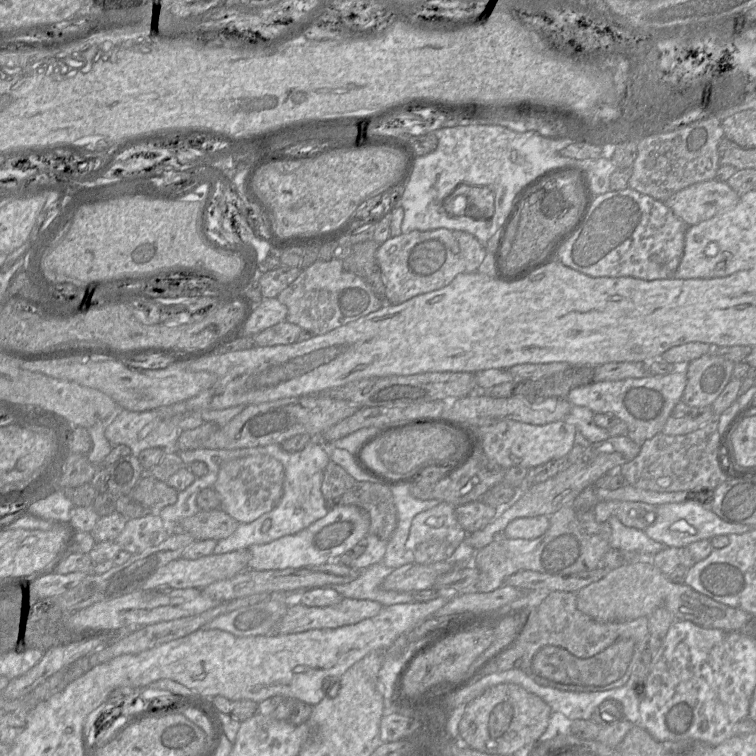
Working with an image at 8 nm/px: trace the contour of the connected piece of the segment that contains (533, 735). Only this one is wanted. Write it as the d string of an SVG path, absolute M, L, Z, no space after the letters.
M497 684L464 707L458 725L459 739L468 747L488 754L521 754L539 742L551 713L550 706L543 699L521 686Z

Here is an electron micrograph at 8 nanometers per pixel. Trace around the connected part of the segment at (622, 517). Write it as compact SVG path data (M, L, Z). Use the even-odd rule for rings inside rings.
M610 500L598 501L592 511L599 523L616 517L623 525L644 531L655 521L656 507L644 502Z

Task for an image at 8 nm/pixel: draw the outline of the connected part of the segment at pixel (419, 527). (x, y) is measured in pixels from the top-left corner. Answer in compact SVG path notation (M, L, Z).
M439 502L438 505L418 513L413 518L406 548L413 554L414 561L420 564L453 560L456 556L465 558L468 552L473 552L464 550L464 540L467 535L456 518L455 507L446 502Z

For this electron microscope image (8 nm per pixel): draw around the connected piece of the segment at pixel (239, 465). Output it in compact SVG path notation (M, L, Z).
M265 454L222 462L213 489L219 494L220 509L238 523L250 523L270 512L283 494L284 467L280 461Z

